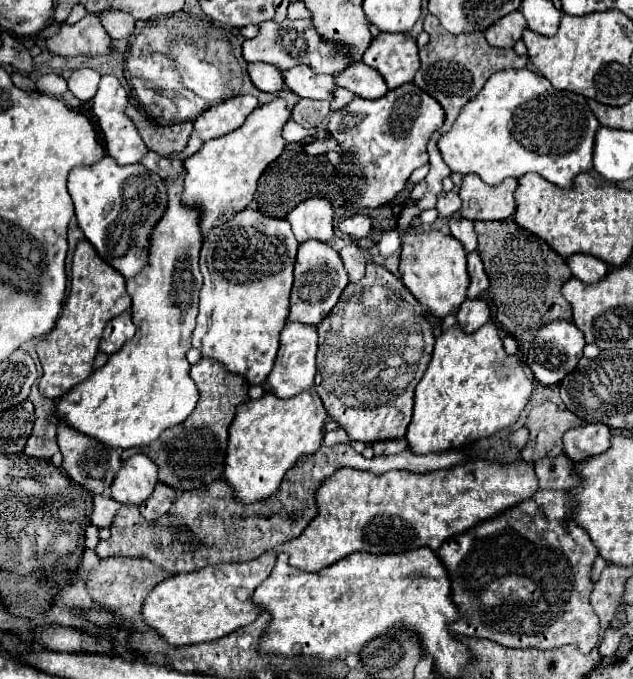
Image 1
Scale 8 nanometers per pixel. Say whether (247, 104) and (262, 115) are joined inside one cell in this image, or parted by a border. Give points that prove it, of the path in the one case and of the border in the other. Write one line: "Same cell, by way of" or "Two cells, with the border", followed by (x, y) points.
Two cells, with the border (208, 142), (213, 138), (223, 137), (225, 134), (230, 134), (233, 130), (240, 128), (249, 117), (249, 114), (260, 104)

